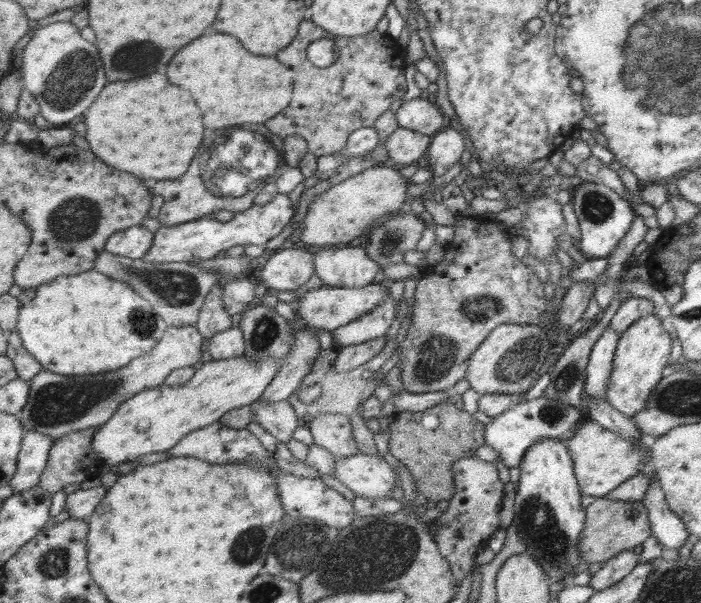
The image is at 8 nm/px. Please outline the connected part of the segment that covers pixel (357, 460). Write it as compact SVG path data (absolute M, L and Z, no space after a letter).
M364 453L354 454L348 457L335 458L334 475L344 486L347 486L356 497L367 500L377 500L384 498L393 498L392 490L398 484L398 475L384 457L379 455L369 455Z

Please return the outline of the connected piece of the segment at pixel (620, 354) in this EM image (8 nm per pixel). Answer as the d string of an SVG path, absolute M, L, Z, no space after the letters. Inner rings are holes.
M648 314L632 322L620 334L605 396L610 405L625 418L632 419L633 415L646 409L651 393L663 378L662 371L670 365L671 338L669 333L670 329L658 316Z

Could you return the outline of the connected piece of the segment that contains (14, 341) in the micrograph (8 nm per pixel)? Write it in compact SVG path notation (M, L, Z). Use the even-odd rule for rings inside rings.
M14 330L7 333L6 357L13 363L17 377L24 381L32 381L43 369L30 352L24 348L19 333Z

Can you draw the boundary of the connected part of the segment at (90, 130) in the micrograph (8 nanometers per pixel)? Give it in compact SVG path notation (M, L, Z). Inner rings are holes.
M164 74L108 84L88 108L84 124L84 137L102 162L150 182L180 178L204 138L202 110L194 96L170 84Z

